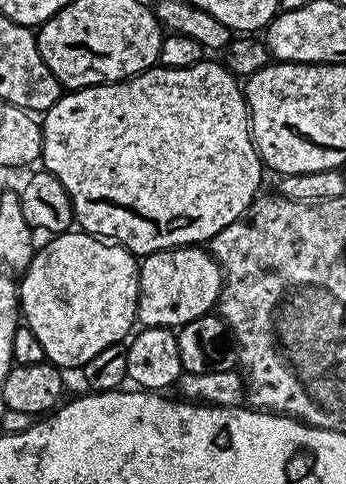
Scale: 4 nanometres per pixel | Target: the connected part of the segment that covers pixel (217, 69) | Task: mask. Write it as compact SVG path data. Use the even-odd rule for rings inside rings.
M203 58L196 66L183 68L155 66L117 84L97 84L91 88L67 91L56 102L56 106L52 106L44 113L40 123L42 125L41 167L51 172L70 196L77 227L92 236L121 244L138 258L150 256L154 252L162 252L165 248L198 246L203 242L209 242L216 233L224 230L224 226L246 215L250 205L259 195L258 187L262 184L264 165L262 159L258 157L254 135L250 133L250 111L246 105L243 85L239 77L226 69L225 63L213 64L210 58Z

